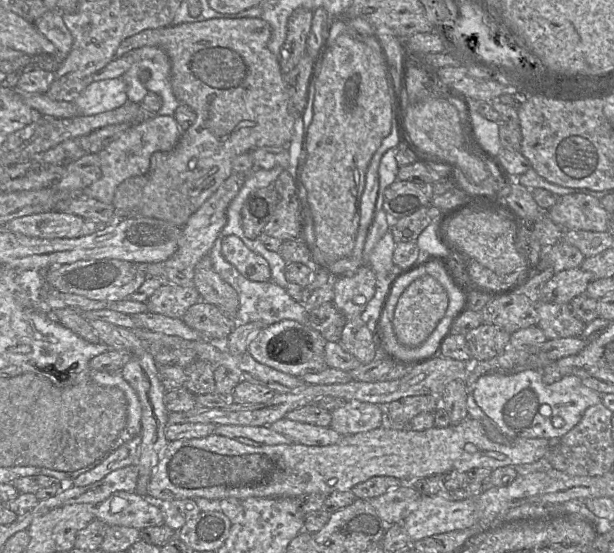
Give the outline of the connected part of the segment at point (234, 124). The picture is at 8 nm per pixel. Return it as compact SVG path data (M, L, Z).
M261 17L252 18L213 18L194 23L183 23L180 25L147 29L138 34L126 38L116 49L114 59L119 58L131 50L145 46L162 49L170 60L171 86L176 99L189 106L196 114L195 122L184 132L182 132L176 146L168 152L156 152L150 158L149 170L141 176L134 176L124 180L118 185L114 192L112 204L119 218L131 216L143 216L155 218L183 227L190 216L195 213L202 204L220 187L220 185L233 173L232 161L239 155L251 153L251 151L262 147L286 146L294 134L294 123L296 116L289 111L289 91L285 78L282 74L280 62L277 56L268 49L268 42L271 37L270 25Z

